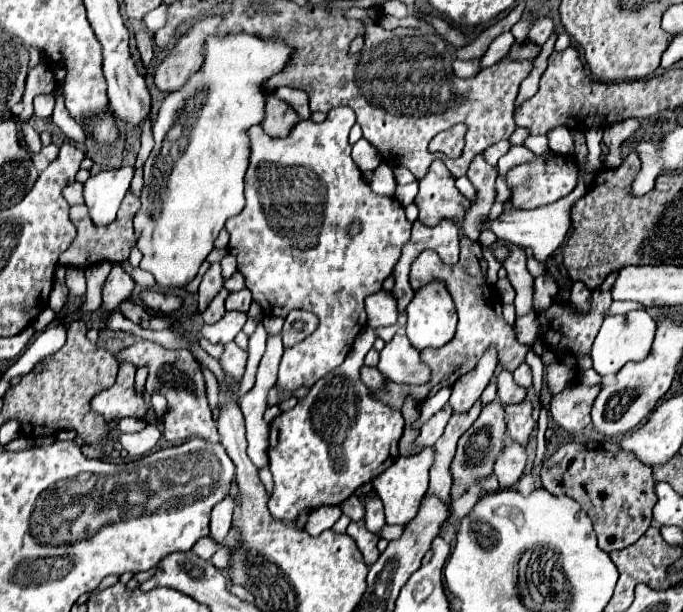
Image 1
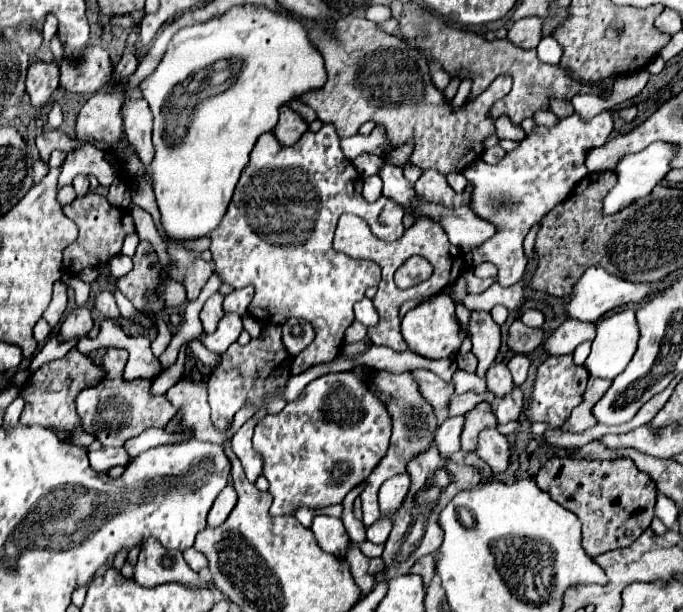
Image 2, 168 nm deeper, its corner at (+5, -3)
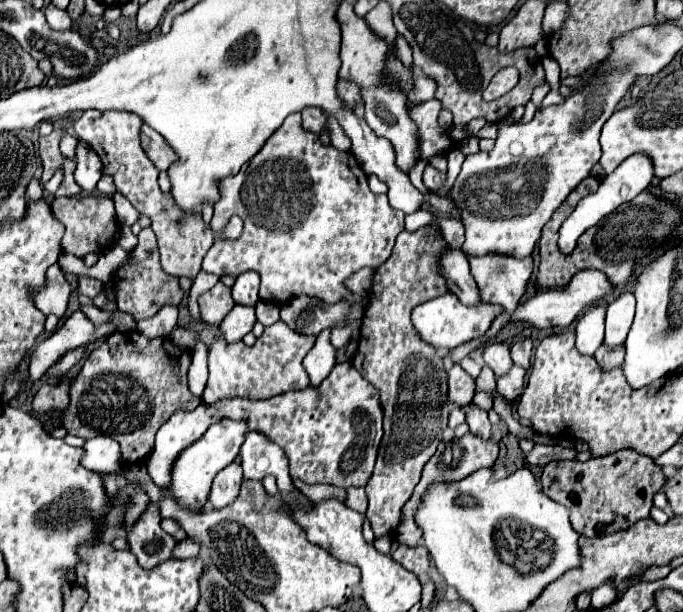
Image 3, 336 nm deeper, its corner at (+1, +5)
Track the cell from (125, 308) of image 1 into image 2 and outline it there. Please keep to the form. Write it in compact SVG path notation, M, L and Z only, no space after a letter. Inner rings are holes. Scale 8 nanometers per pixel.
M99 292L95 296L95 308L99 314L103 314L105 318L113 318L113 320L119 320L121 318L121 312L117 308L117 302L115 302L115 296L111 292Z

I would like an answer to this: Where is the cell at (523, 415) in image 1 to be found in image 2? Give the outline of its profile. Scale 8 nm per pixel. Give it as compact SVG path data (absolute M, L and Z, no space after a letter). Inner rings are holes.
M515 386L513 392L509 396L505 396L505 398L501 398L499 404L497 404L495 414L497 414L499 426L505 426L505 424L513 422L515 418L519 418L521 410L523 410L523 392Z

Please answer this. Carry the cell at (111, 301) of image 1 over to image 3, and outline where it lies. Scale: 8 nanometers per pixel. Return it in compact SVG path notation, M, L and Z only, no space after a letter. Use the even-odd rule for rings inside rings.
M79 310L73 312L57 332L53 332L47 340L43 340L35 346L35 350L29 358L29 376L33 380L39 380L69 350L93 344L114 332L115 328L111 323L95 326Z

